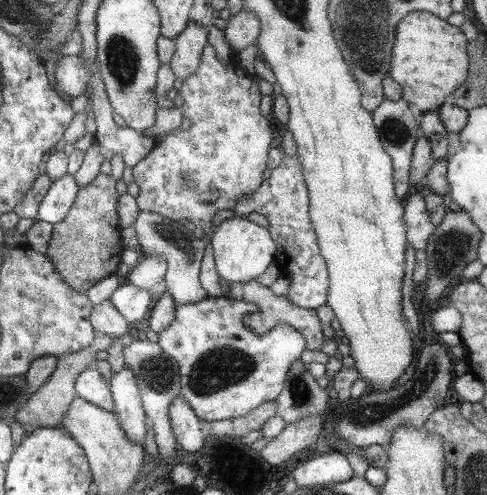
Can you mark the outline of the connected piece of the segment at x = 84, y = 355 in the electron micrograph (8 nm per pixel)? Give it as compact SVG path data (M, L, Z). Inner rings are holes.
M97 331L96 342L92 346L84 349L82 352L68 353L60 356L59 368L52 376L52 379L36 395L26 403L17 415L17 421L26 429L26 435L31 436L39 428L62 428L67 413L70 411L72 404L79 397L77 383L79 377L89 369L96 366L96 354L100 350L110 350L113 336Z

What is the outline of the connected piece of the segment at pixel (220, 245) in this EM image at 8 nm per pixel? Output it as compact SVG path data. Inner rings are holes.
M238 216L221 222L216 227L211 243L218 276L225 278L229 283L244 283L257 279L272 264L274 252L278 250L269 228L258 226L247 218Z

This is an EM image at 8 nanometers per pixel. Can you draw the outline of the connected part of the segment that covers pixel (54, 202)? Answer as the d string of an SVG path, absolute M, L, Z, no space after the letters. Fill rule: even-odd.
M68 174L60 180L53 181L52 188L46 196L40 210L40 220L57 225L68 218L72 207L79 199L80 183L76 175Z

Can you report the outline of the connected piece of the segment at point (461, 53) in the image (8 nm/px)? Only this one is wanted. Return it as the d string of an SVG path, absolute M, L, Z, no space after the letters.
M412 11L399 24L397 30L400 30L400 36L396 36L396 58L391 60L391 77L402 86L402 99L408 104L414 104L423 112L420 128L423 128L424 137L426 137L430 146L432 146L432 158L434 161L447 157L448 152L448 135L447 128L439 118L439 115L432 111L438 110L443 106L446 95L452 94L456 88L466 80L468 70L471 70L471 60L468 60L466 52L466 36L458 26L448 24L439 16L431 12Z

